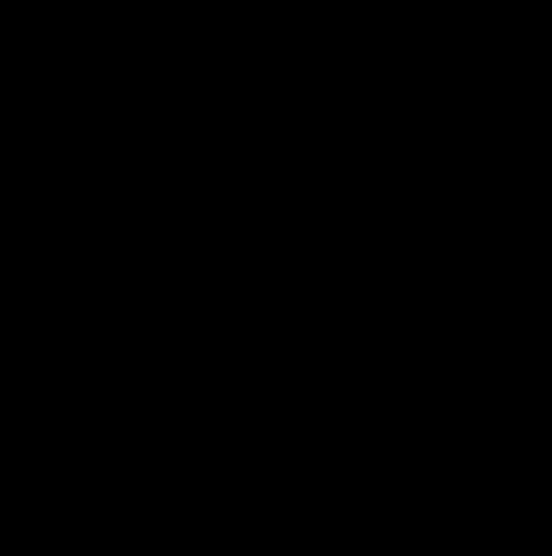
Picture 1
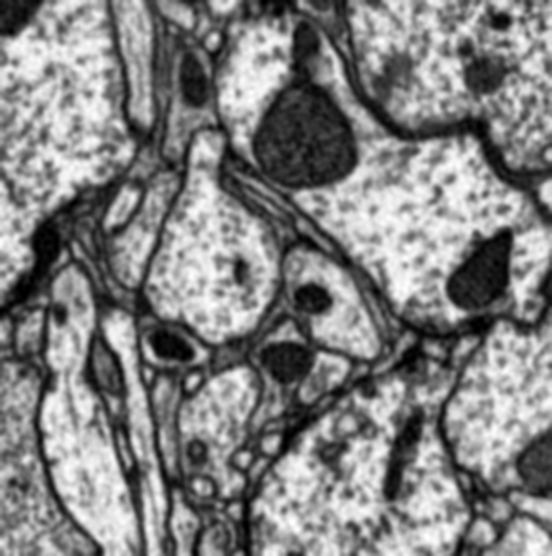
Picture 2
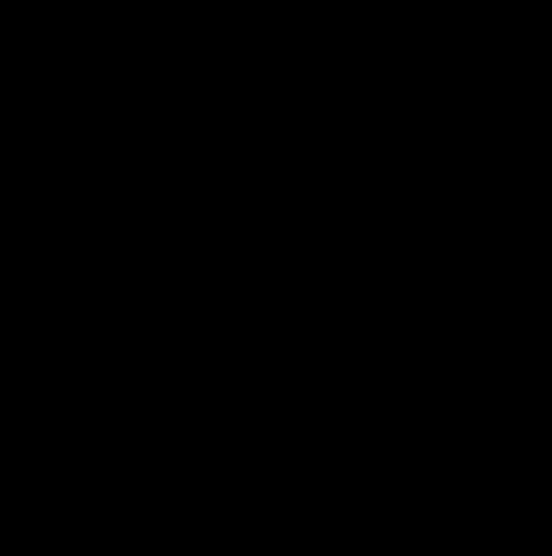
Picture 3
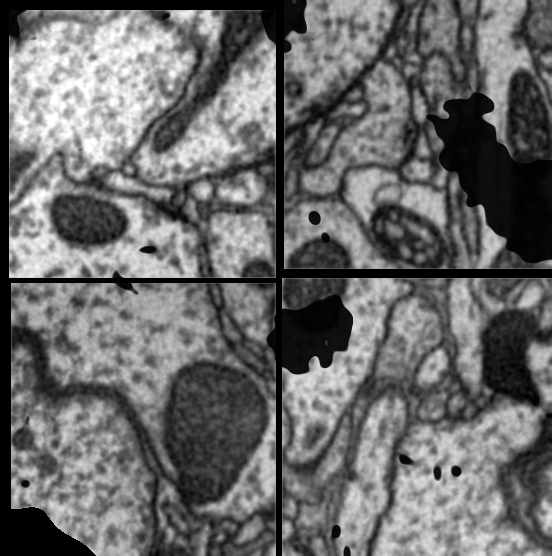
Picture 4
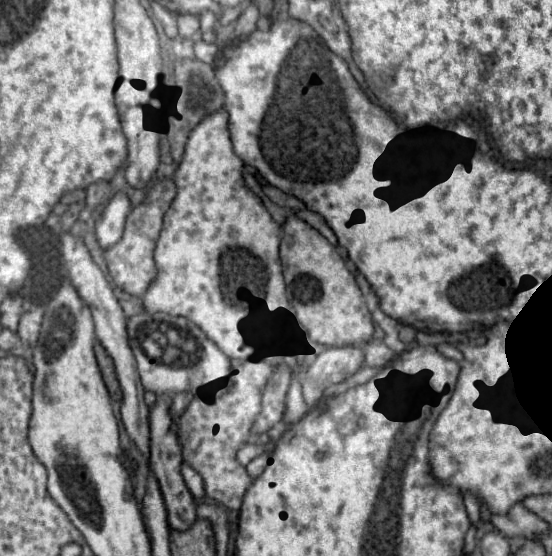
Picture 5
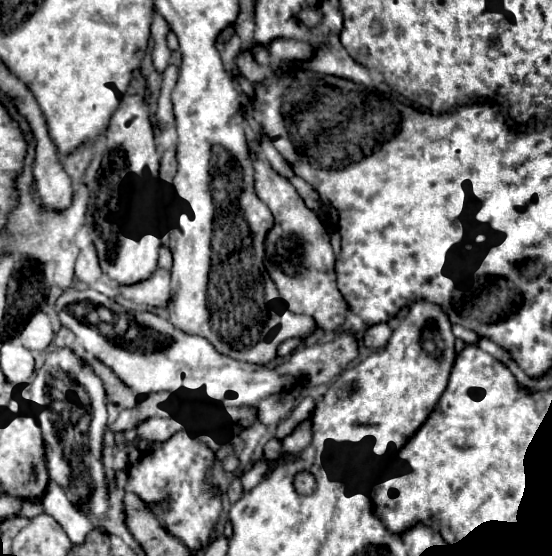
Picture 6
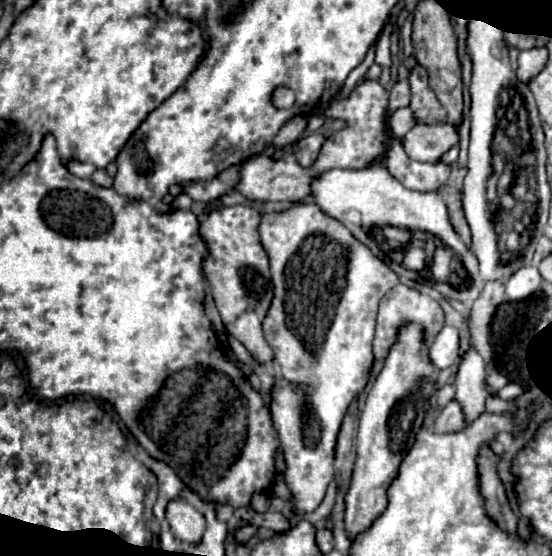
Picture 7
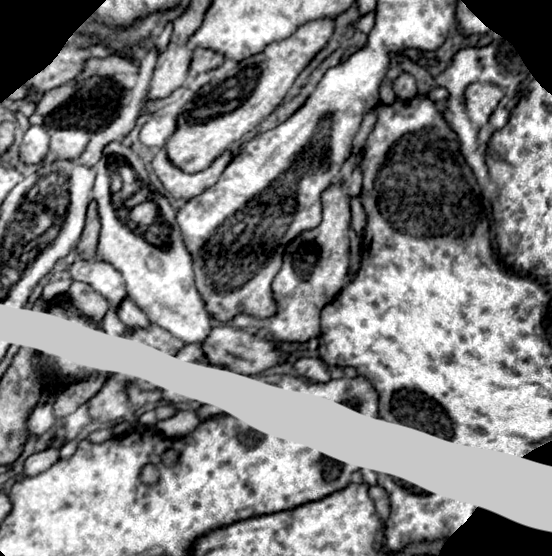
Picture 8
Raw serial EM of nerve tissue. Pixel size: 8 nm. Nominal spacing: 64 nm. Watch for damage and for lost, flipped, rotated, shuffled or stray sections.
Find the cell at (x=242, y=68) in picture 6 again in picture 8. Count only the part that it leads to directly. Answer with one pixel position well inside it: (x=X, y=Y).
(x=404, y=85)

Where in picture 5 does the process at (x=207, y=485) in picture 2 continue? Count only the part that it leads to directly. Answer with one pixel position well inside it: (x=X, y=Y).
(x=194, y=482)

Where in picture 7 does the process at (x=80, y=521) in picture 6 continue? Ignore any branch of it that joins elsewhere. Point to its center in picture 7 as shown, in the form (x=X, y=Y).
(x=530, y=62)

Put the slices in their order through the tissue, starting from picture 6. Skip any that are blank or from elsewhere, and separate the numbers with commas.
6, 8, 7, 4, 5, 2

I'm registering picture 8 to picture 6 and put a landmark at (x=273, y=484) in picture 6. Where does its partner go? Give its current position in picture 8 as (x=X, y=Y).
(x=125, y=451)

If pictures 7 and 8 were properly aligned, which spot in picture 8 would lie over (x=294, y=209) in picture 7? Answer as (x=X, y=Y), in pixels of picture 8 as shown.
(x=230, y=315)

